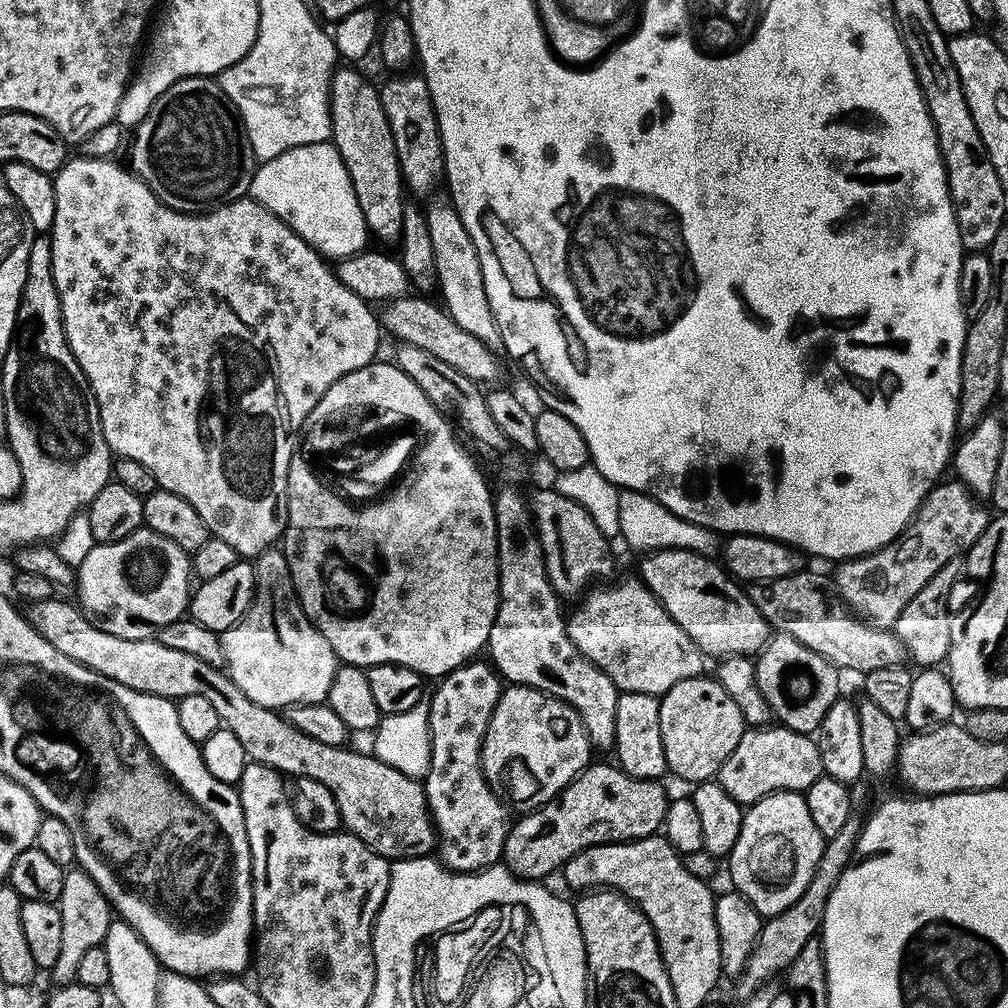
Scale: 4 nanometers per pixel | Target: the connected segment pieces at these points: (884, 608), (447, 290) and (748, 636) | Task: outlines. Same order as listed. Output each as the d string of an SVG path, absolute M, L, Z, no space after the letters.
M959 481L944 482L932 489L913 517L912 532L897 543L868 556L845 561L839 568L836 586L849 609L874 628L889 631L902 611L951 561L959 559L984 536L990 515Z
M451 203L436 204L432 209L427 209L426 215L437 264L438 292L439 295L444 295L443 307L448 315L454 318L454 322L458 322L458 326L462 326L462 330L466 330L466 334L474 334L474 338L481 340L487 348L499 349L502 344L500 331L496 325L494 310L490 310L490 298L486 298L486 282L482 278L482 266L478 262L478 250L474 246L474 238L470 238L470 230L466 230L462 218L456 213L456 209Z
M653 552L643 560L639 579L659 598L674 622L689 634L705 657L754 658L767 648L772 637L769 624L754 606L751 595L712 558L698 552Z

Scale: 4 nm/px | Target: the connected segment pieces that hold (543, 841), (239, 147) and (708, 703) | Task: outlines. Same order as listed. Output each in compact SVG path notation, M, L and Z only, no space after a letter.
M596 765L586 768L558 799L513 825L506 838L502 857L509 871L523 880L542 882L554 872L559 873L587 848L637 839L651 816L658 826L665 823L670 797L663 783L636 780L615 765Z
M191 76L185 80L179 80L174 86L170 86L170 90L166 90L166 94L162 94L162 98L158 98L158 102L154 102L154 106L150 110L148 117L134 129L133 136L136 137L132 140L131 171L140 177L140 181L142 181L158 199L164 201L167 208L173 208L175 212L207 214L217 208L224 207L226 204L235 204L236 201L245 199L252 191L252 183L255 180L258 169L256 151L252 145L252 132L244 129L245 122L237 101L233 99L233 97L232 101L231 98L228 97L227 90L224 89L222 85L216 83L220 82L217 82L211 76Z
M701 678L678 682L660 700L662 746L668 772L680 780L712 782L717 779L721 761L735 748L745 731L744 713L726 694L719 679Z

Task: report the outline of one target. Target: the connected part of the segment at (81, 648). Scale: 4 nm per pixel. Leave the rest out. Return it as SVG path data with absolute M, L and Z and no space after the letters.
M53 598L30 608L32 627L58 650L58 654L66 654L66 658L147 696L160 696L173 702L191 696L206 698L214 706L221 725L241 743L249 761L328 787L336 799L343 827L389 862L431 857L437 851L438 831L428 806L425 785L420 780L411 780L406 774L386 766L375 755L347 752L347 747L326 746L307 737L292 727L279 711L250 702L227 671L215 669L190 654L170 650L156 638L127 640L106 634L106 630L92 623L75 603L67 604L60 599Z

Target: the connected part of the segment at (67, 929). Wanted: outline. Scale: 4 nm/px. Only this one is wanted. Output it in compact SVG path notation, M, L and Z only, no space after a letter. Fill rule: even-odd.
M83 870L69 871L64 877L64 888L58 899L58 907L62 914L62 950L54 969L56 984L63 986L76 980L78 962L90 950L101 947L108 938L108 931L114 922L114 909L104 897L103 890L98 887L92 877Z

